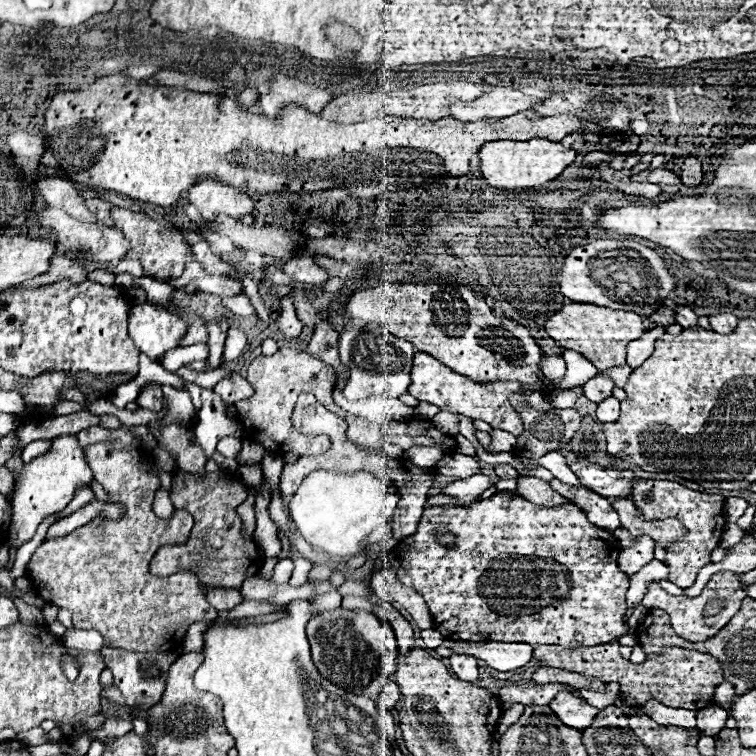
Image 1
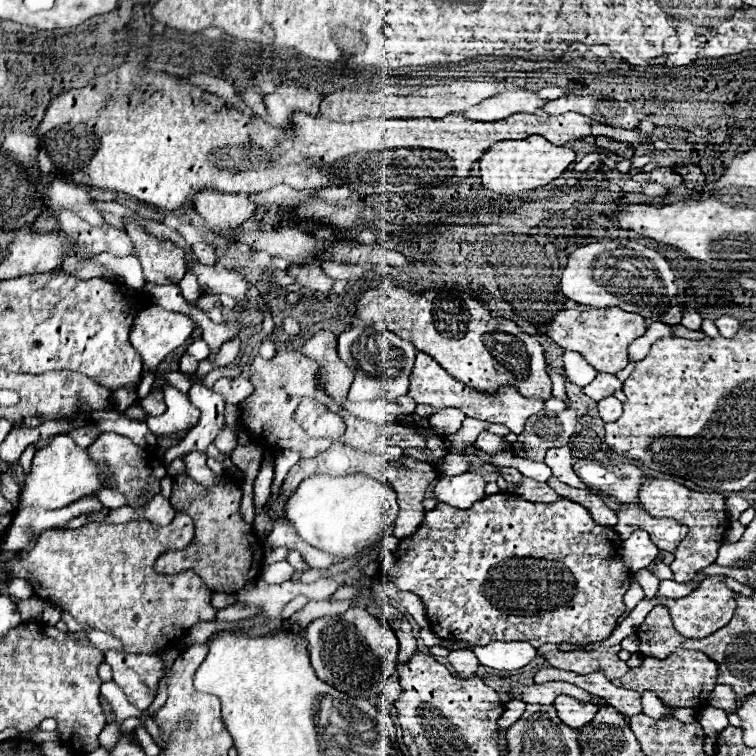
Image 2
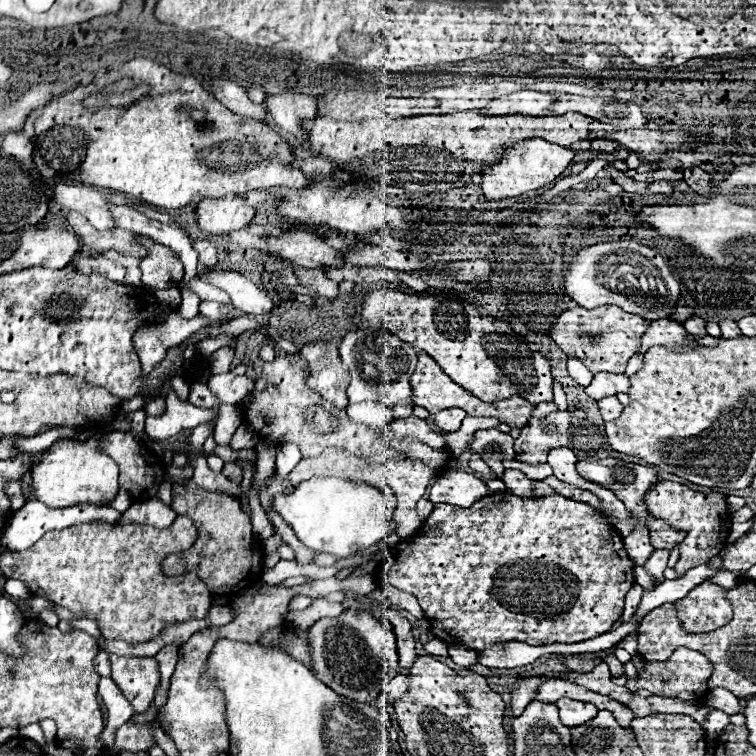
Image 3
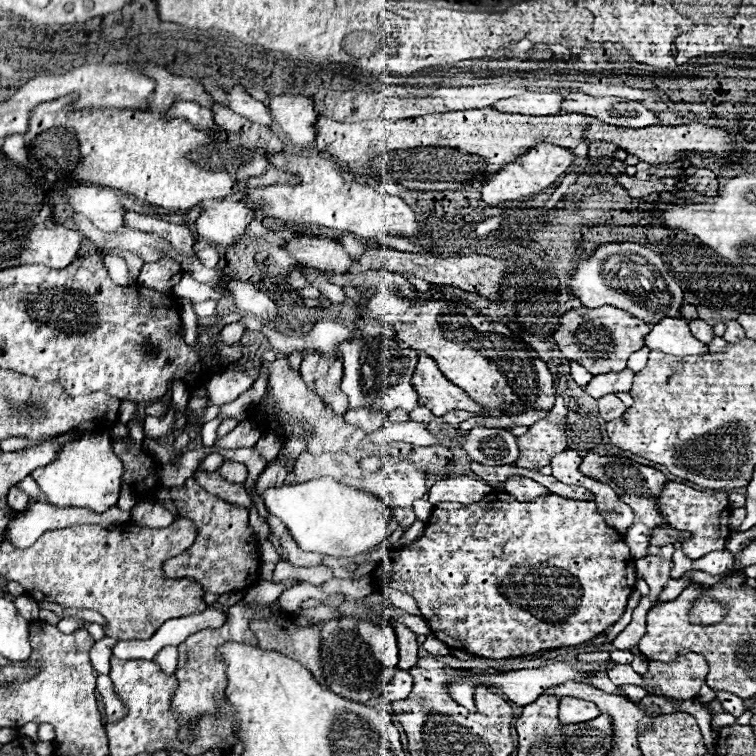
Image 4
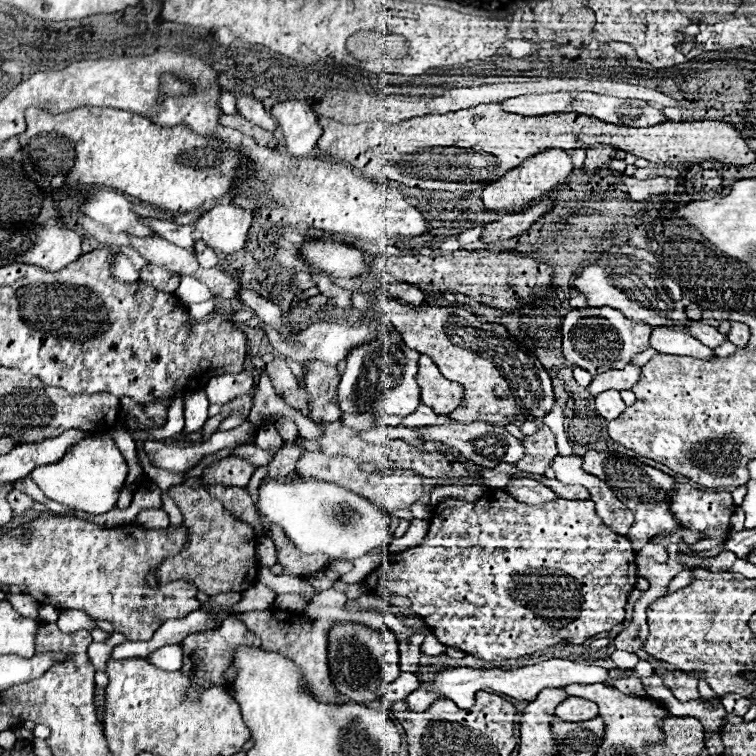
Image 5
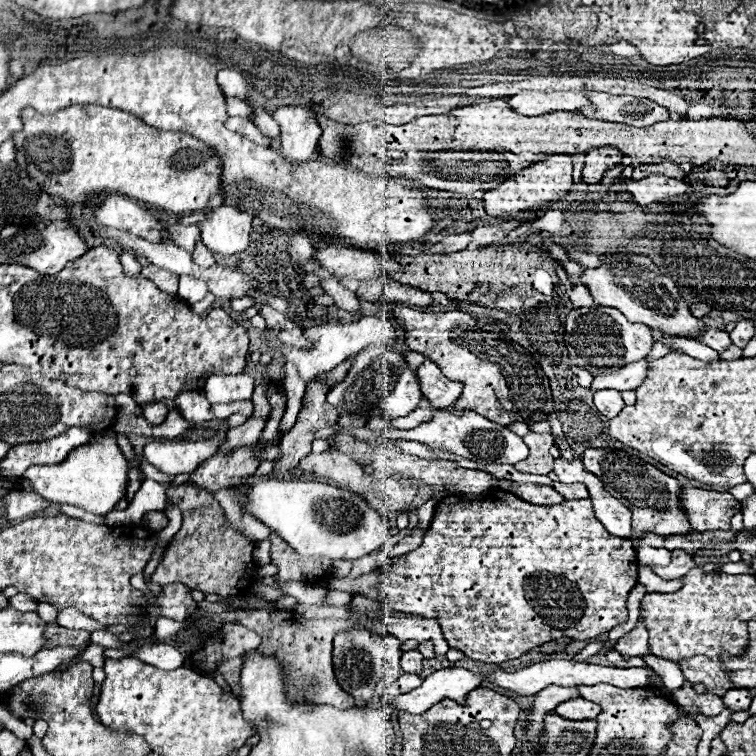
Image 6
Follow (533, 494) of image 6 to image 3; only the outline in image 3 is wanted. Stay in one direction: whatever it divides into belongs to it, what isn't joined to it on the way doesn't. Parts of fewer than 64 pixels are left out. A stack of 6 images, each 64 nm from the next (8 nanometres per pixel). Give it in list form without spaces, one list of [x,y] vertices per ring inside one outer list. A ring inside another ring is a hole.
[[[506,470],[502,480],[506,484],[506,492],[512,492],[514,496],[526,498],[532,492],[532,480],[526,478],[526,474],[522,474],[520,470]]]

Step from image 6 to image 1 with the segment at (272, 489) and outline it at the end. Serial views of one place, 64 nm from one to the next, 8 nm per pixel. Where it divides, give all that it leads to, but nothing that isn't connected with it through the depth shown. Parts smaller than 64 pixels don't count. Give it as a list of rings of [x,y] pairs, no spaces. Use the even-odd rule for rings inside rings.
[[[316,470],[304,478],[292,496],[290,518],[306,542],[330,556],[344,558],[392,536],[392,512],[397,509],[398,500],[398,488],[390,480],[378,480],[372,472],[334,474]]]

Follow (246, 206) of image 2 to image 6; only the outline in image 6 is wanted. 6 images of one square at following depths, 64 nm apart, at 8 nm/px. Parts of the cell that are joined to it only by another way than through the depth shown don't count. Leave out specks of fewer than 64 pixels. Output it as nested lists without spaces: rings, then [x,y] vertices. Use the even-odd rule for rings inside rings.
[[[220,206],[208,214],[200,226],[200,240],[214,254],[232,256],[244,252],[250,242],[252,216],[238,208]]]

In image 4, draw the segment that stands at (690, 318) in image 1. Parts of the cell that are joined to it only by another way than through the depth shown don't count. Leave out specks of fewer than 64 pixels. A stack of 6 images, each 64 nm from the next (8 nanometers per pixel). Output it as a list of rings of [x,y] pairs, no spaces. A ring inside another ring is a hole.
[[[692,320],[692,322],[688,322],[688,326],[690,326],[692,336],[698,338],[700,342],[704,342],[704,344],[708,344],[708,342],[714,338],[714,334],[712,334],[712,326],[706,324],[704,320]]]

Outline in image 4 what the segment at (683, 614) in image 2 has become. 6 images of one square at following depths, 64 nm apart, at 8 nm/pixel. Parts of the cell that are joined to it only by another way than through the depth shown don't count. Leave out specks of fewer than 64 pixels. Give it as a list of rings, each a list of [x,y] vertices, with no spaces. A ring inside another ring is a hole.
[[[702,594],[698,600],[694,600],[694,608],[690,608],[690,620],[698,620],[702,626],[718,624],[726,616],[726,608],[722,610],[722,604],[718,604],[712,596]]]

